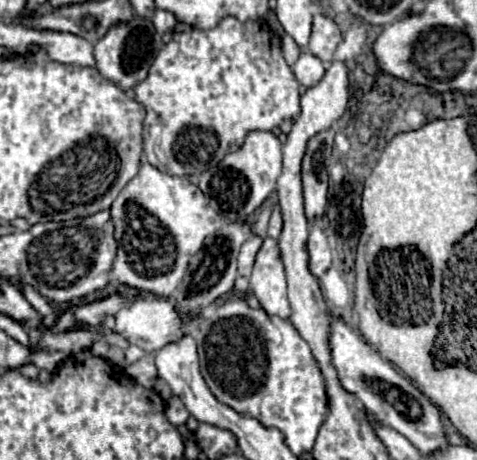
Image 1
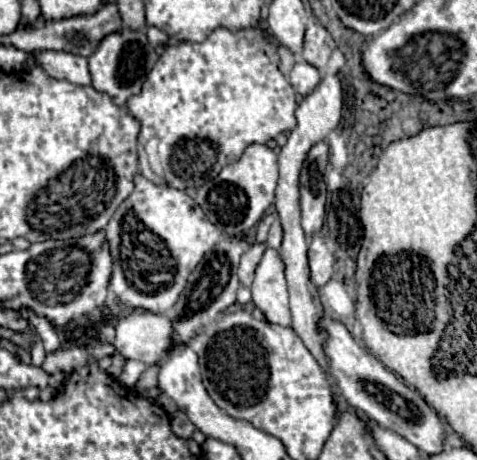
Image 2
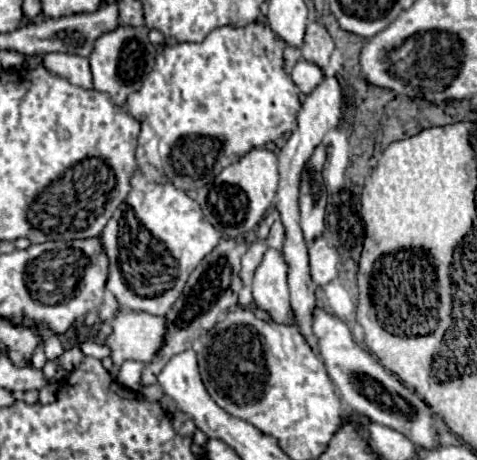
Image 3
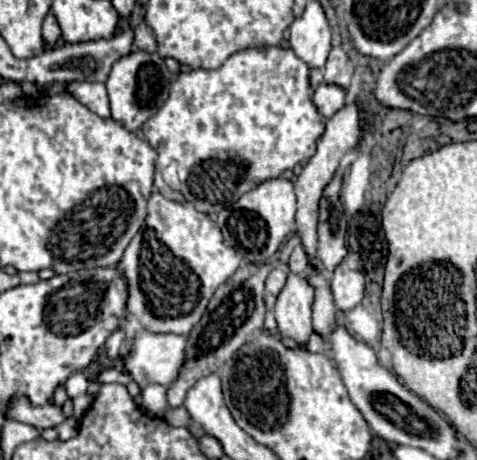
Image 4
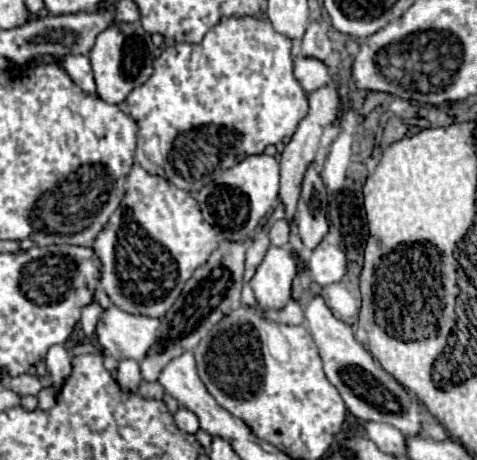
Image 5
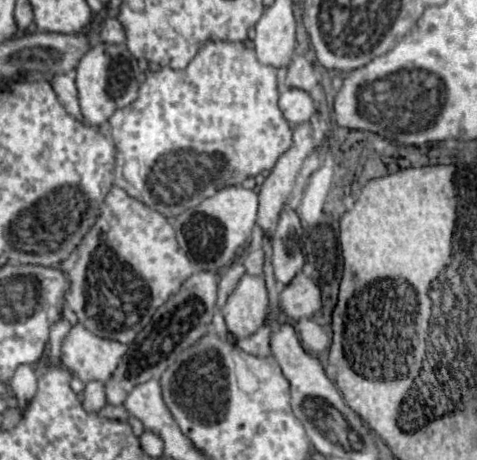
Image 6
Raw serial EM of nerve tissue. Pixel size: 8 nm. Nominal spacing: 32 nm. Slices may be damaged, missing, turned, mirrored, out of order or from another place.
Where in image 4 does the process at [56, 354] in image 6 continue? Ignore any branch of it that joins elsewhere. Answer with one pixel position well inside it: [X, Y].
[114, 342]

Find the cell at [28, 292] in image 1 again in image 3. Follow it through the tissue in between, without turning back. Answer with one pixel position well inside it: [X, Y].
[53, 347]

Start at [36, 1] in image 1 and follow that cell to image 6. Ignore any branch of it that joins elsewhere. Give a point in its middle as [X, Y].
[24, 16]

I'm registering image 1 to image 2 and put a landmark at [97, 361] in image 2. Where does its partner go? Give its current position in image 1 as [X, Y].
[95, 345]

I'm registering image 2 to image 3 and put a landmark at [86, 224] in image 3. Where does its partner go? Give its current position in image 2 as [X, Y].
[86, 224]

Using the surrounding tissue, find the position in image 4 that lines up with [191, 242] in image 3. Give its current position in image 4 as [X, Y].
[213, 261]

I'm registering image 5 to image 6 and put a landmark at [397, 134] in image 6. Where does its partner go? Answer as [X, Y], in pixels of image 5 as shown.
[415, 95]

